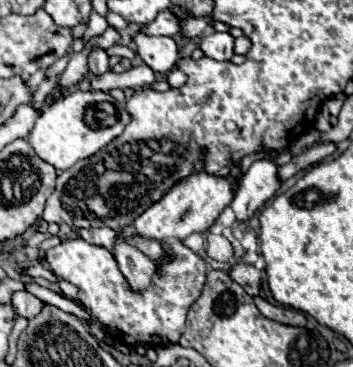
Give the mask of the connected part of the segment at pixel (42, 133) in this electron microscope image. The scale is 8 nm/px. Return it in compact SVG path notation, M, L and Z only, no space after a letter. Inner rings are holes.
M77 90L77 92L71 92L71 94L63 96L61 100L53 102L37 118L33 130L29 132L29 142L35 148L35 152L39 154L39 158L43 158L45 162L53 164L57 170L67 170L75 162L93 156L101 148L105 148L111 140L121 136L121 132L125 130L127 124L129 124L129 112L127 112L123 102L117 102L111 94L105 94L105 92L99 92L99 90ZM99 102L111 102L117 108L117 122L113 126L109 126L109 128L93 130L85 122L85 110L91 104L99 104Z

